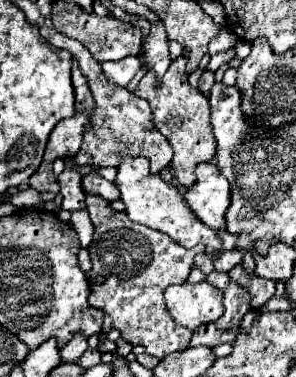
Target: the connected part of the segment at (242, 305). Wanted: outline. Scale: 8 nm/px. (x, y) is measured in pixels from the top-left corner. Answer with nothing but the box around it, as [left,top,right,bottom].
[206,271,252,331]

